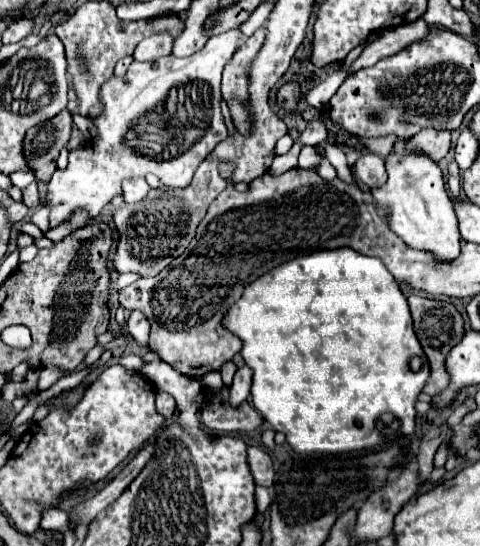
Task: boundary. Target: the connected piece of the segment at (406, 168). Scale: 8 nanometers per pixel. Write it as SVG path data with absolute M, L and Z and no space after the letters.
M405 140L395 144L395 152L387 156L387 172L389 180L381 186L371 190L375 204L379 208L391 210L389 228L411 248L429 252L435 262L453 262L461 250L461 238L457 234L457 218L453 214L453 202L445 190L443 172L441 168L425 156L409 154L403 156Z

